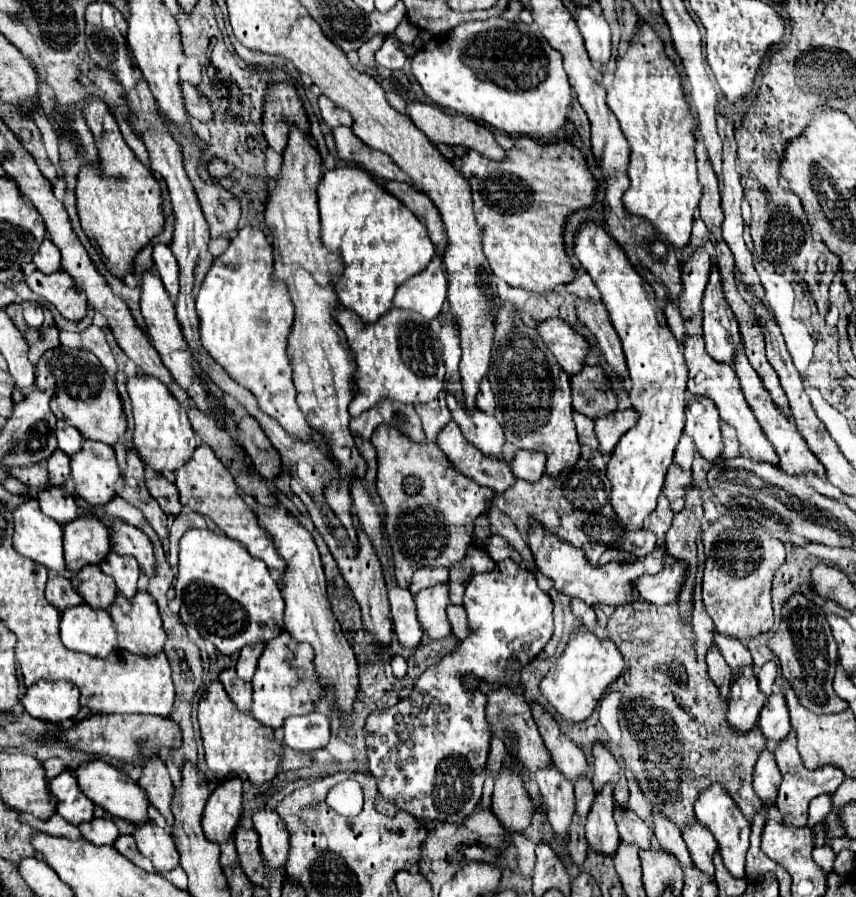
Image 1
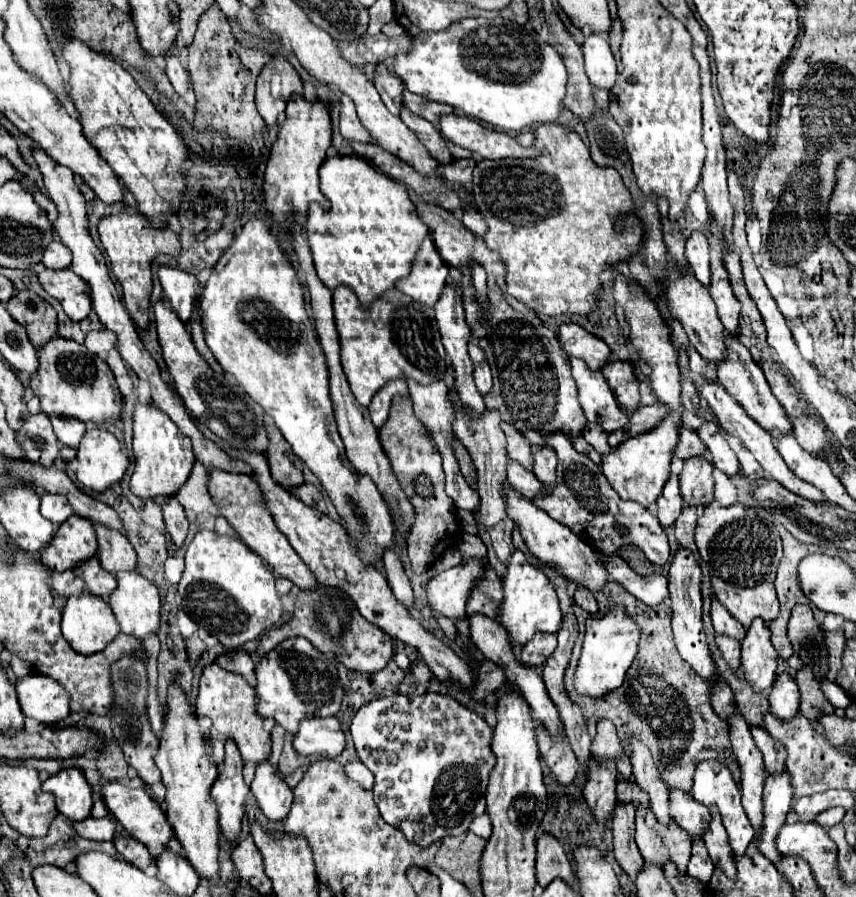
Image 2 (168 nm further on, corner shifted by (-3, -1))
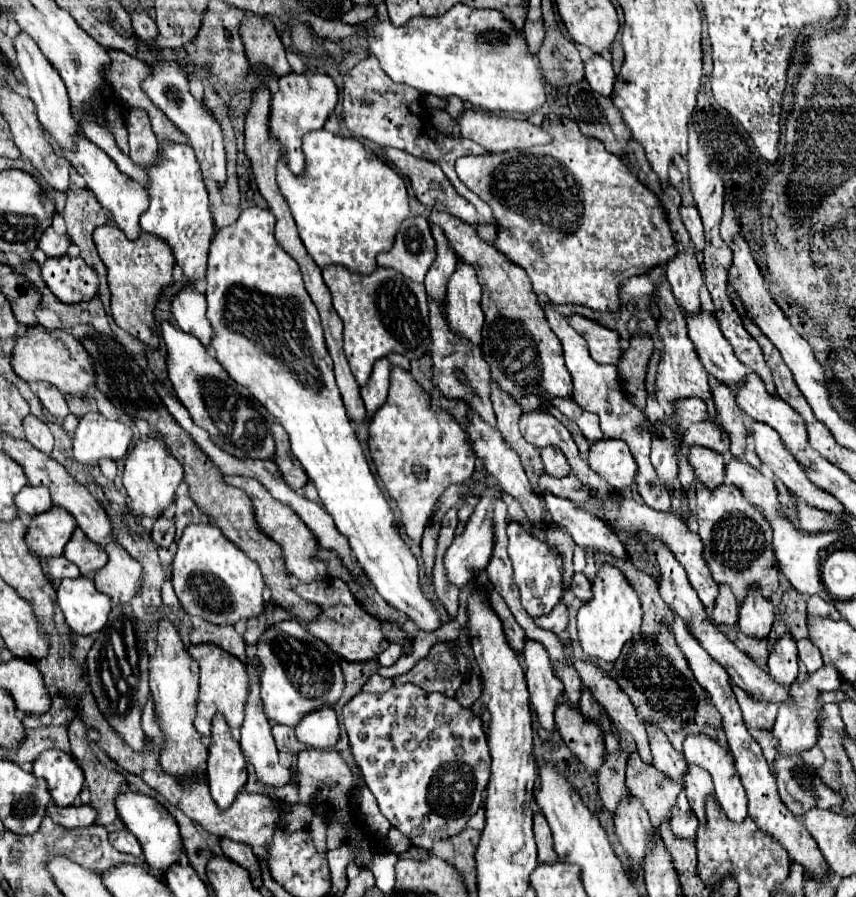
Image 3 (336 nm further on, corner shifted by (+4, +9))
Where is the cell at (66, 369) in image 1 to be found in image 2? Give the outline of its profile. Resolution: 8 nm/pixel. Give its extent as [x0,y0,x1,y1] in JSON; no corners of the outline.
[31,338,121,448]

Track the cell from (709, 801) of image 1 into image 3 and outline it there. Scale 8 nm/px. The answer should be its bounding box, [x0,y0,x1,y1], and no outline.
[684,734,748,822]

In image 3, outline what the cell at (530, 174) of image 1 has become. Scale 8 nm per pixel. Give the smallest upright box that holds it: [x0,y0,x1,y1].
[456,114,678,312]

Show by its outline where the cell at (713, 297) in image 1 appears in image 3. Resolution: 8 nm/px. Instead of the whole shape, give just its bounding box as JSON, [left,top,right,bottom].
[732,372,818,468]

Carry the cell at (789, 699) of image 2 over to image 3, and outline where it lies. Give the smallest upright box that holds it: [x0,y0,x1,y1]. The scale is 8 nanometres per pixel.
[768,634,798,686]

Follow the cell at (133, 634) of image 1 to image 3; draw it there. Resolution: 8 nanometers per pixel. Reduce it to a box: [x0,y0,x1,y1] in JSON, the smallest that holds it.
[94,544,142,602]

